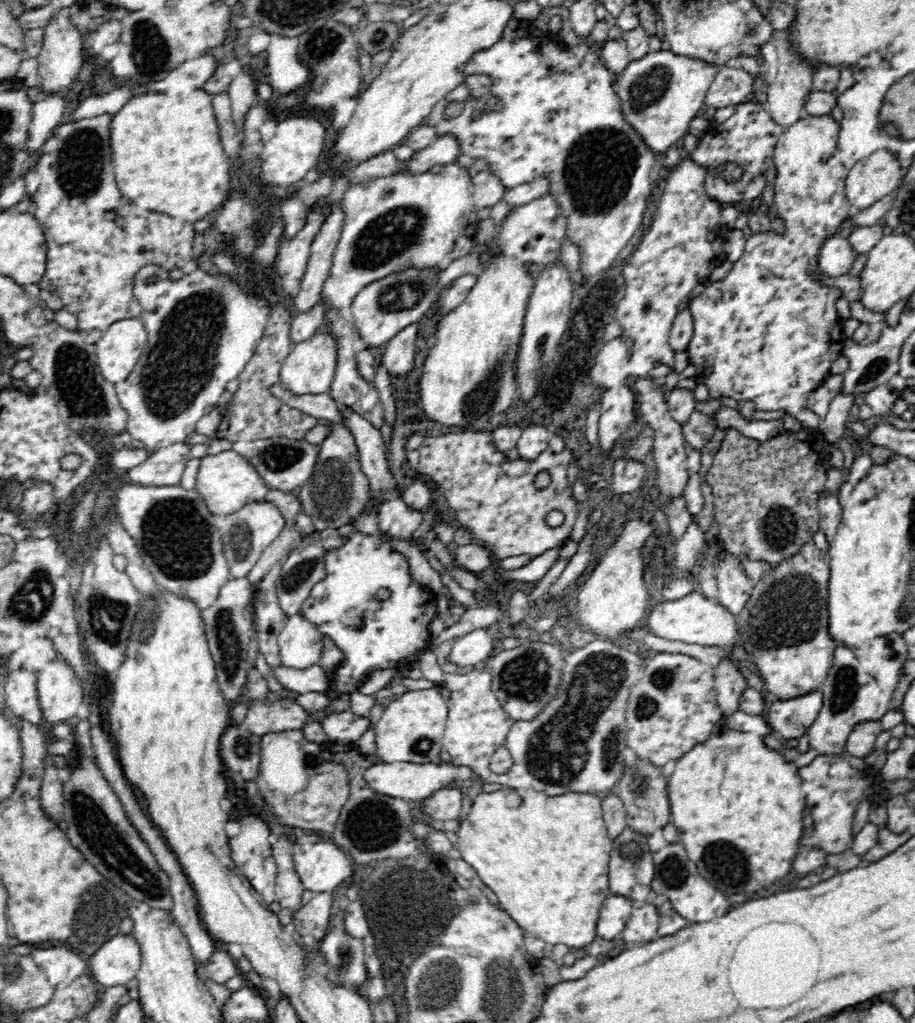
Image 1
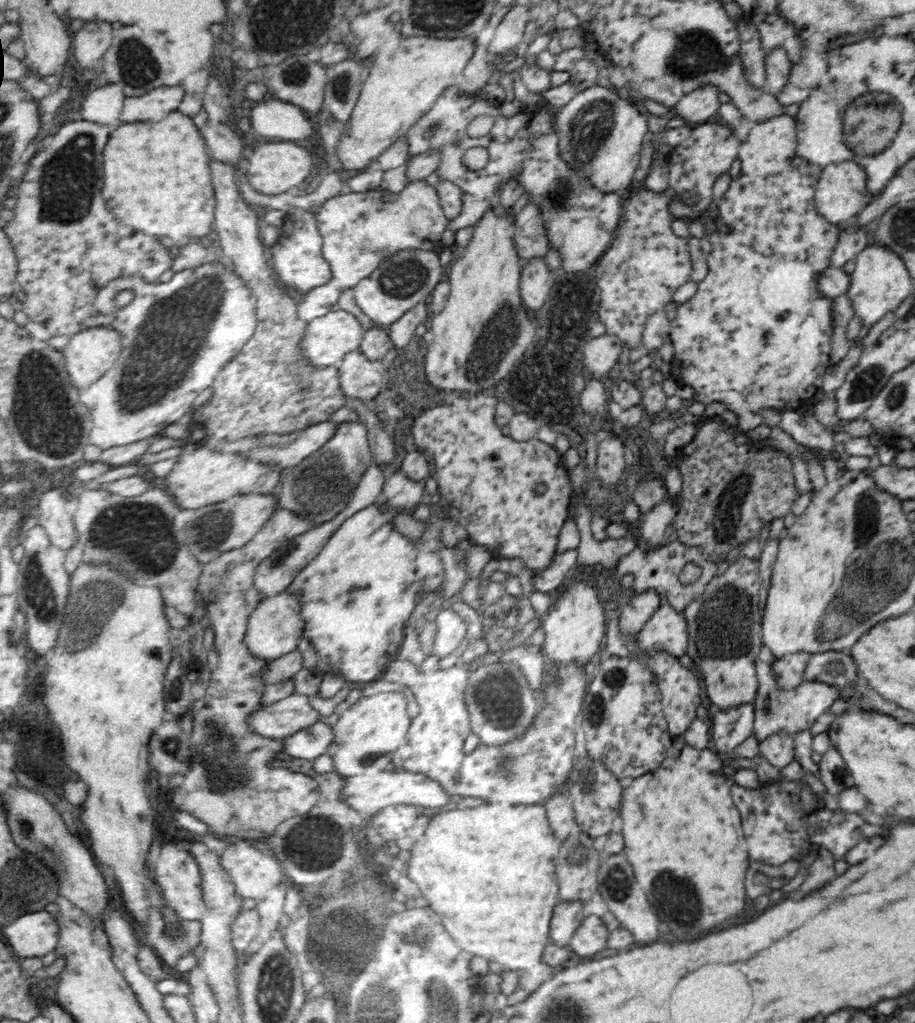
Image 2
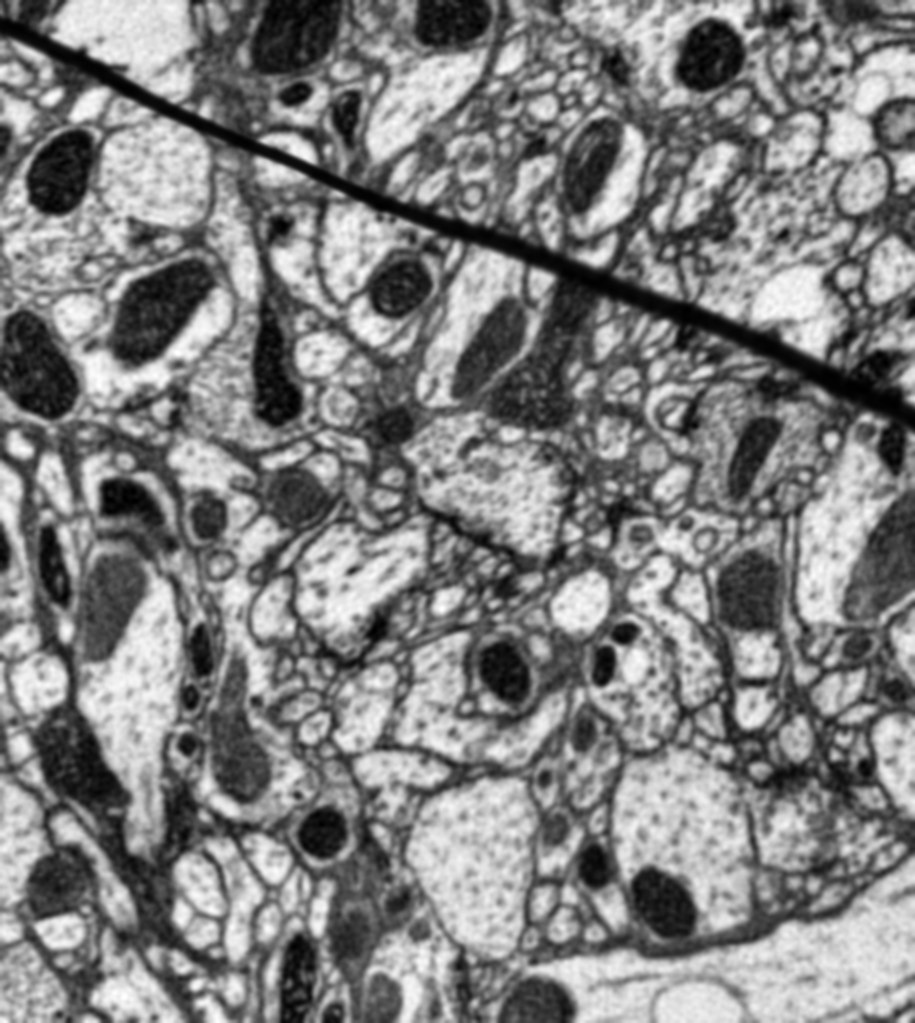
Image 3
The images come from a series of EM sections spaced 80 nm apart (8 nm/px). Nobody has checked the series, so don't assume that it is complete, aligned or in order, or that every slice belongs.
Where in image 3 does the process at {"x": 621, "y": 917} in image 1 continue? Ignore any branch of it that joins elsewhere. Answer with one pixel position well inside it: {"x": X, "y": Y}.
{"x": 542, "y": 902}

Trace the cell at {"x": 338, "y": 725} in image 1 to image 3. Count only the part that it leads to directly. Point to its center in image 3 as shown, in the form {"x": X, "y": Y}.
{"x": 312, "y": 731}

